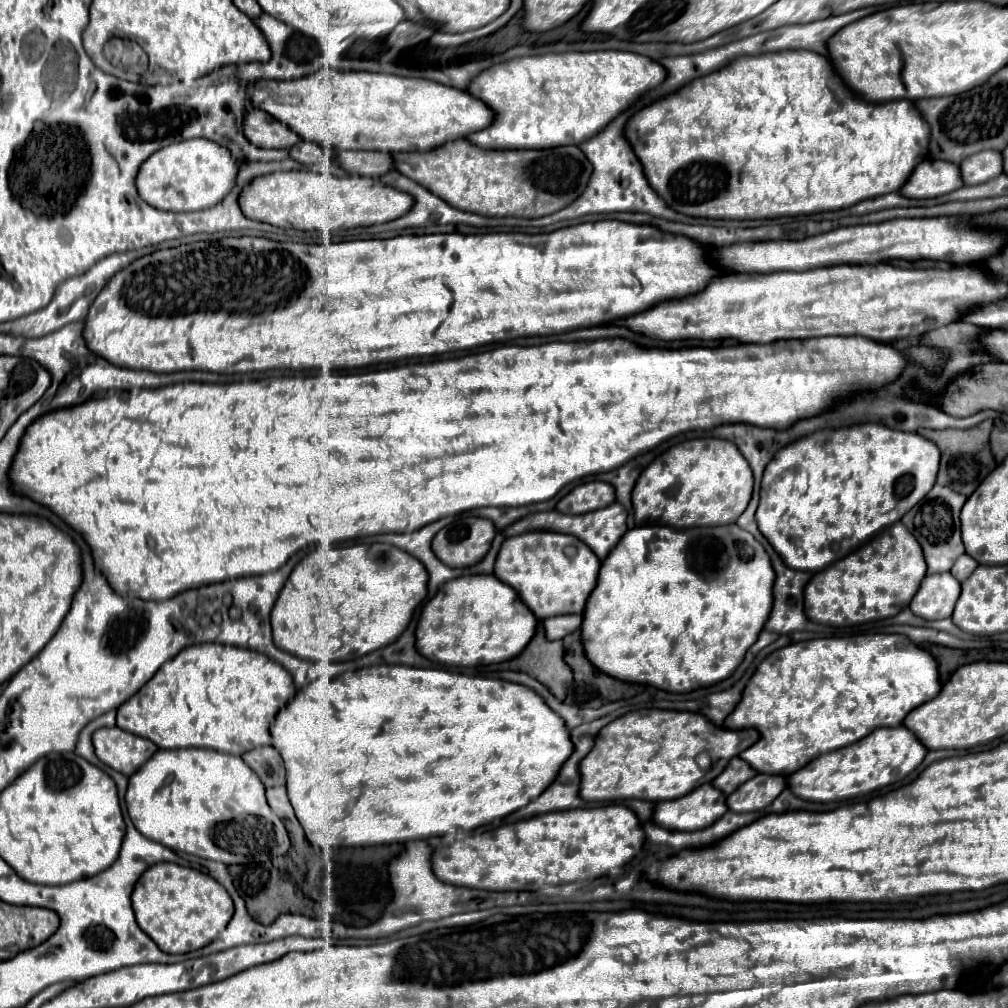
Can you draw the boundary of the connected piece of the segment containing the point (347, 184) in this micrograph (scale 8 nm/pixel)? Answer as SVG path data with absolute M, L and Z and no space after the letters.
M292 170L292 172L274 172L268 176L256 178L250 186L244 188L240 194L240 208L248 218L268 222L278 228L298 228L298 230L318 230L318 232L334 232L340 228L358 228L358 226L372 226L372 224L384 224L392 222L408 210L412 210L412 196L382 184L380 180L364 178L364 176L332 176L332 174L320 174L320 172L304 172L304 170Z

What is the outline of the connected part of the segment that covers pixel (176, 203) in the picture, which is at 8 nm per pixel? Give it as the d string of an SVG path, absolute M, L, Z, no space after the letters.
M192 138L154 152L140 166L136 186L140 198L158 210L199 211L220 204L220 200L230 194L230 190L236 186L238 170L240 164L226 146L206 138Z

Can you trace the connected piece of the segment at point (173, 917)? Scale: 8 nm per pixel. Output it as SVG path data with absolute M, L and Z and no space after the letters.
M154 864L136 882L132 908L138 926L158 944L162 952L186 954L210 944L232 920L234 902L226 888L214 878L178 864Z

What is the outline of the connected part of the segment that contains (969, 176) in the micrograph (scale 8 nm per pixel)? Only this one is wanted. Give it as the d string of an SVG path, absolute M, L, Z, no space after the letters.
M982 150L980 154L974 154L972 158L966 158L960 164L964 184L980 184L988 178L996 178L996 174L1004 172L1002 168L1004 158L1000 150Z

